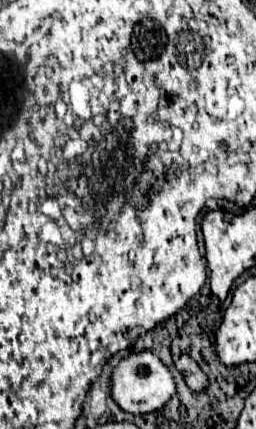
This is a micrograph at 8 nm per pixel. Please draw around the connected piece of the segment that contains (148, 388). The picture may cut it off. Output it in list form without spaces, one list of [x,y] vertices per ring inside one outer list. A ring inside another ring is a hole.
[[[151,351],[131,353],[129,357],[121,359],[119,365],[111,373],[111,399],[127,413],[151,413],[161,409],[173,395],[175,395],[175,381],[169,369],[161,363],[157,355]]]

